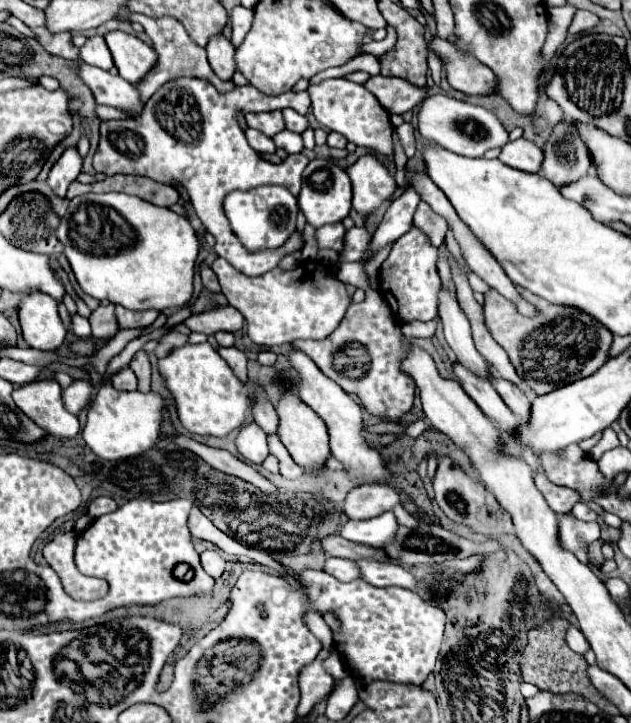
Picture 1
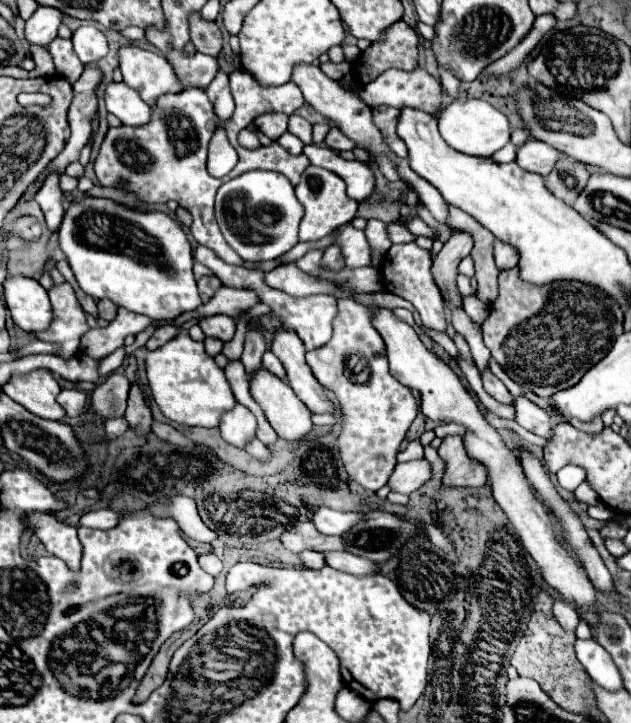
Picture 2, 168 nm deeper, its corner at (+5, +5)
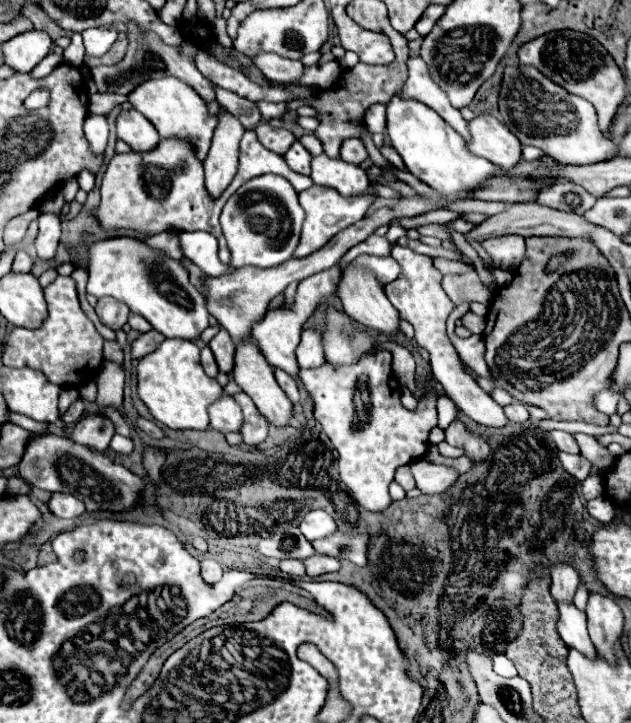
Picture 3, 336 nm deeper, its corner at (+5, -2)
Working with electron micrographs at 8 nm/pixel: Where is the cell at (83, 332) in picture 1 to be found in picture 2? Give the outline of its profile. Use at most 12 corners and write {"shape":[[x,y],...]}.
{"shape":[[50,289],[52,325],[34,333],[60,343],[58,355],[78,355],[80,337],[90,329],[74,289]]}

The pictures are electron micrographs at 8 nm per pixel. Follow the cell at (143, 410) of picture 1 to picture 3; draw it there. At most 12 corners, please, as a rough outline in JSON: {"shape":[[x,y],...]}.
{"shape":[[114,434],[110,448],[118,454],[130,454],[134,442]]}

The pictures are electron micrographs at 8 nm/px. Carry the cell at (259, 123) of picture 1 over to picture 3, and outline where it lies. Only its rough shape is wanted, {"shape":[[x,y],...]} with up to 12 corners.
{"shape":[[258,124],[262,146],[284,156],[296,142],[286,128]]}

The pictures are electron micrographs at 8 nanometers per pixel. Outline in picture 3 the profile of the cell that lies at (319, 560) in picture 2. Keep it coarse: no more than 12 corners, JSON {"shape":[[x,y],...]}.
{"shape":[[282,560],[278,568],[288,576],[304,576],[300,560]]}

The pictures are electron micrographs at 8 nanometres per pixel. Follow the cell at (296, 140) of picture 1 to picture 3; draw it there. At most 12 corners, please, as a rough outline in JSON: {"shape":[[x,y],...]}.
{"shape":[[294,142],[284,158],[298,174],[310,174],[310,152]]}

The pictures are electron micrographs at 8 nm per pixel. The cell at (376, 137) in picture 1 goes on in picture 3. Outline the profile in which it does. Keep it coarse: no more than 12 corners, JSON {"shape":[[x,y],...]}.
{"shape":[[258,52],[252,64],[272,82],[302,76],[302,62]]}

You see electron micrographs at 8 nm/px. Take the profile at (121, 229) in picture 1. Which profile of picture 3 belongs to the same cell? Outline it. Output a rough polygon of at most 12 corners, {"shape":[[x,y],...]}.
{"shape":[[144,240],[88,246],[88,294],[166,338],[194,340],[204,296]]}

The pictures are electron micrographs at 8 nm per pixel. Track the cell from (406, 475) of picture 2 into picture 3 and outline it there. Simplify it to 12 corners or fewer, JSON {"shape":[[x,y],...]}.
{"shape":[[426,458],[410,464],[416,486],[424,494],[442,494],[456,480],[450,466]]}

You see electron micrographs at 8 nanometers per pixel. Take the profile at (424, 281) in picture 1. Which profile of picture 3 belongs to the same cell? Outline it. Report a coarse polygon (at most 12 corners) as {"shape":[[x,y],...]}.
{"shape":[[394,244],[402,276],[384,286],[434,378],[482,426],[508,418],[446,336],[454,302],[430,256]]}

